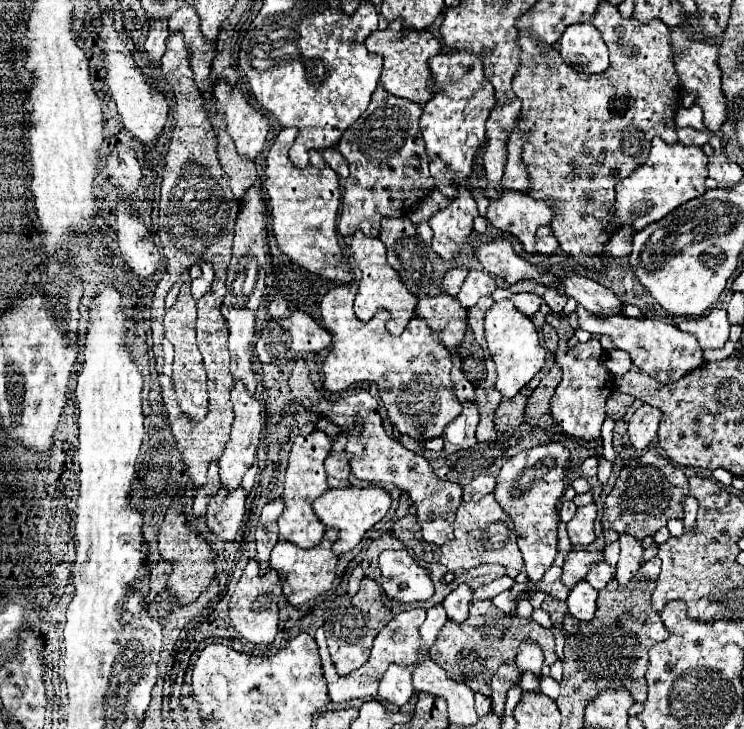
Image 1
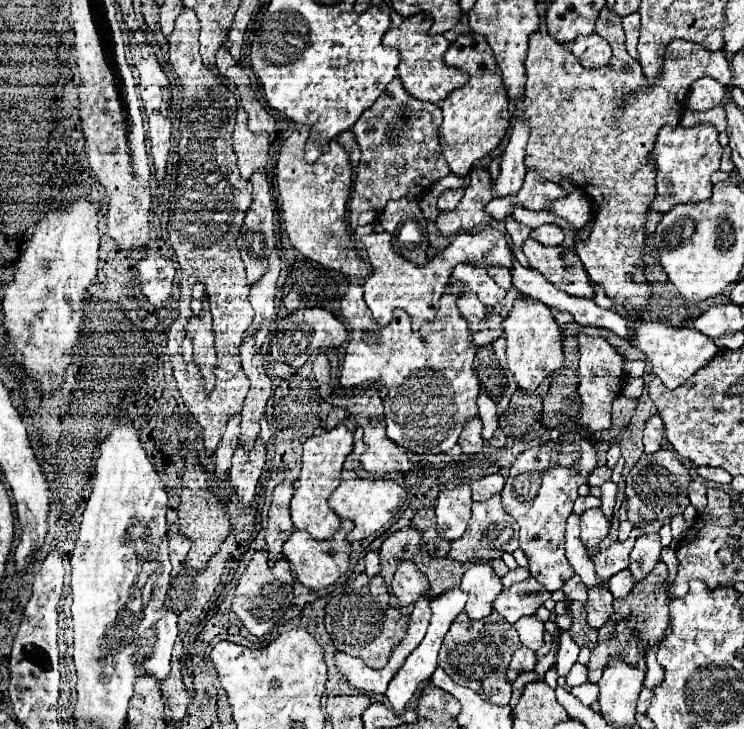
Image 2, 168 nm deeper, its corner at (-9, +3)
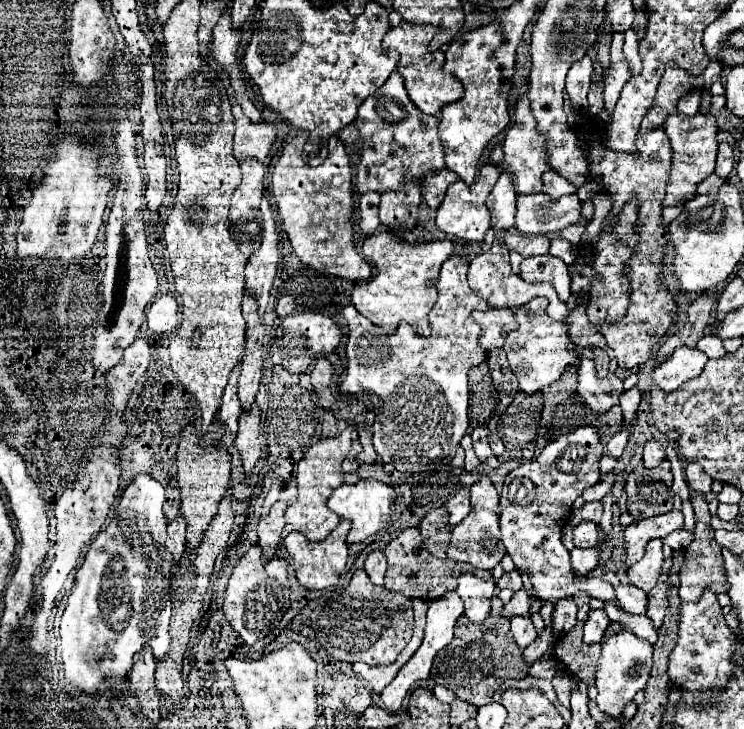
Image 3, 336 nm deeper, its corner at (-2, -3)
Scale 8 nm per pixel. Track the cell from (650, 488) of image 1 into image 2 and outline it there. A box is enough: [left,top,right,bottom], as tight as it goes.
[626,450,692,526]

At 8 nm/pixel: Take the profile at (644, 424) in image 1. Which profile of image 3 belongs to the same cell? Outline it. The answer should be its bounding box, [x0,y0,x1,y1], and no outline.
[643,440,665,468]

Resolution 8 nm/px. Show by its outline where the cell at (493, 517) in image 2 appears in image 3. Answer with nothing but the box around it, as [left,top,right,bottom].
[447,510,505,570]

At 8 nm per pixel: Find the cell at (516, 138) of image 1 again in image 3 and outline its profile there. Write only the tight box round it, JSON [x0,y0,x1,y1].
[515,192,581,234]

